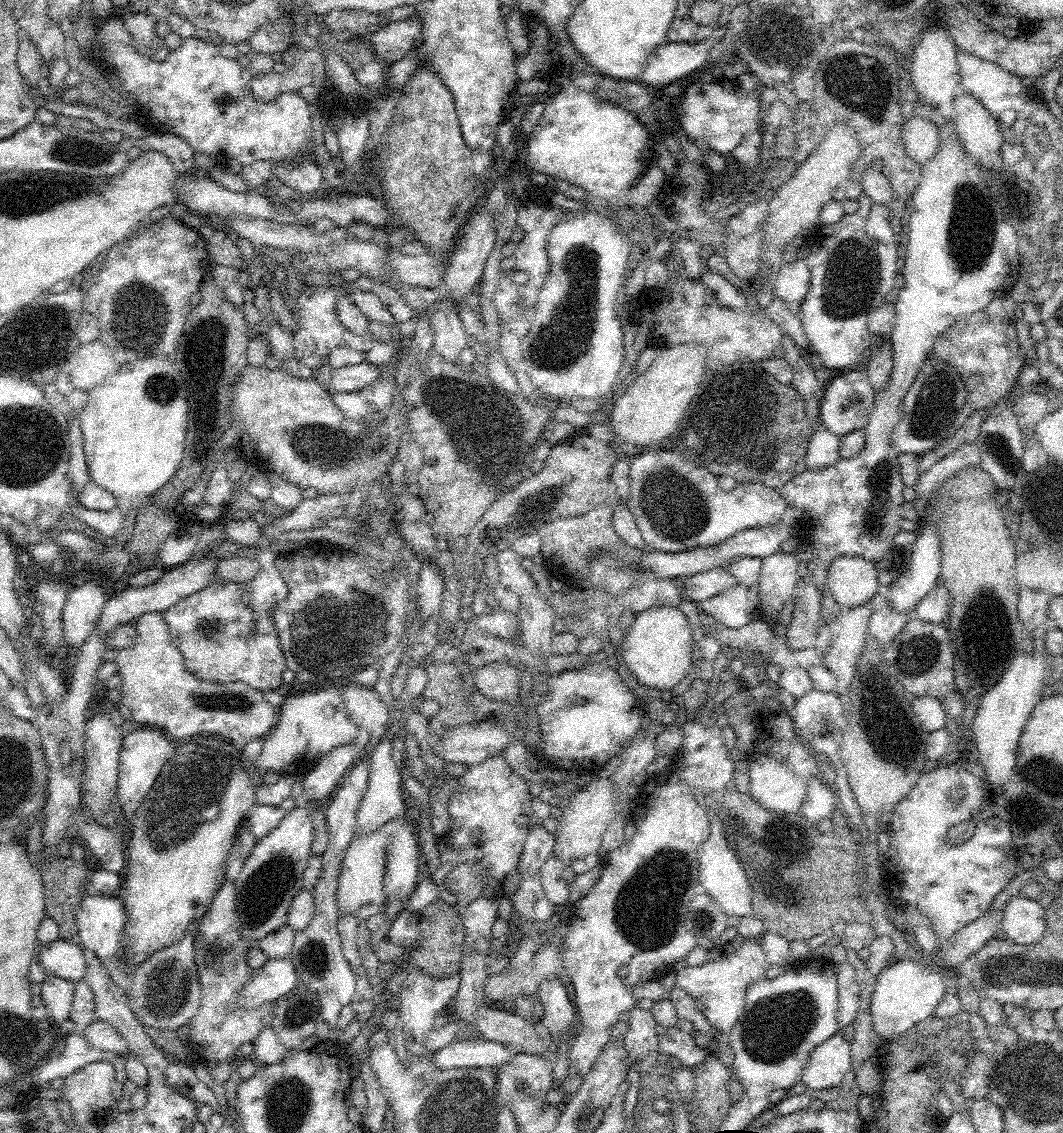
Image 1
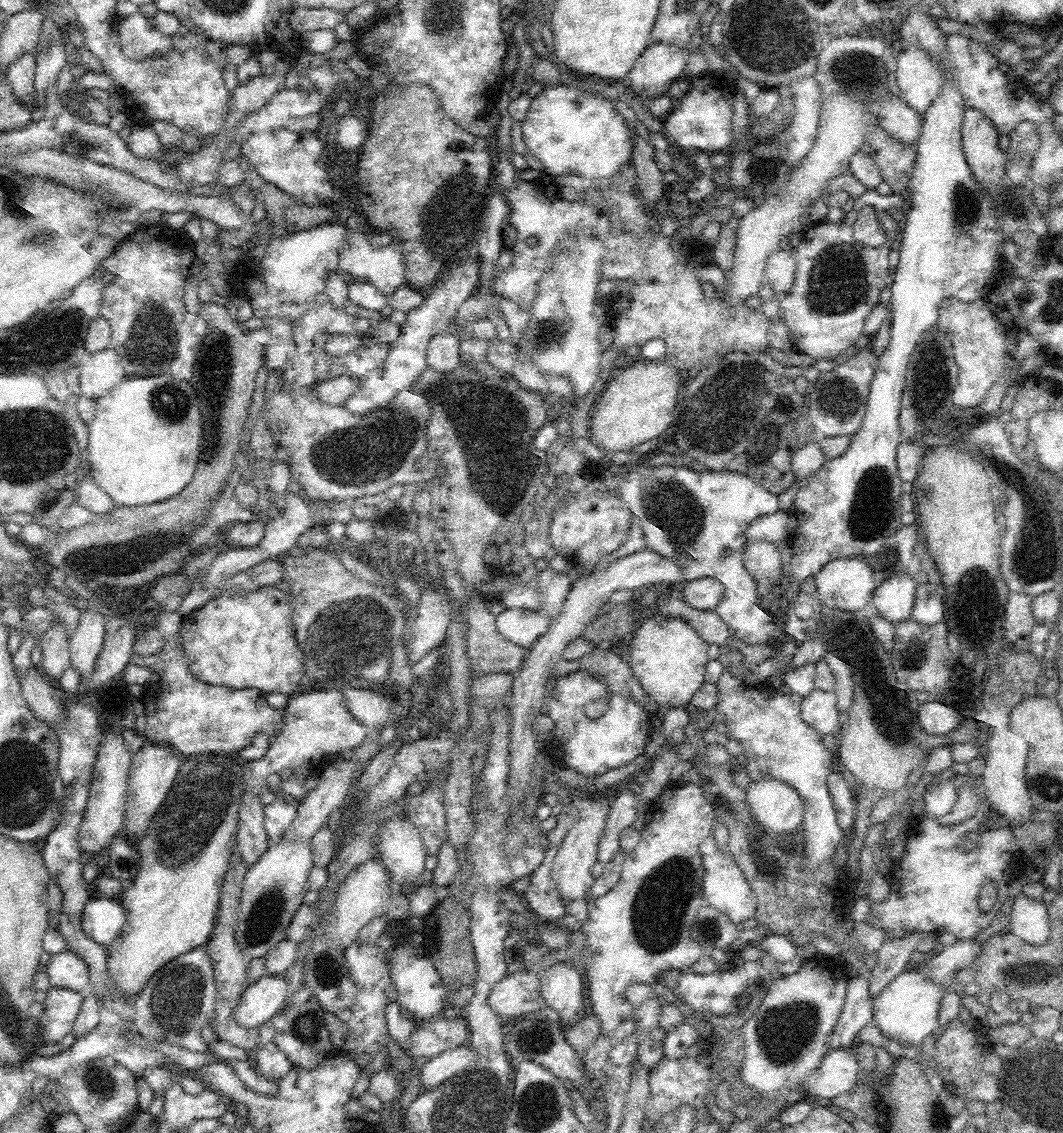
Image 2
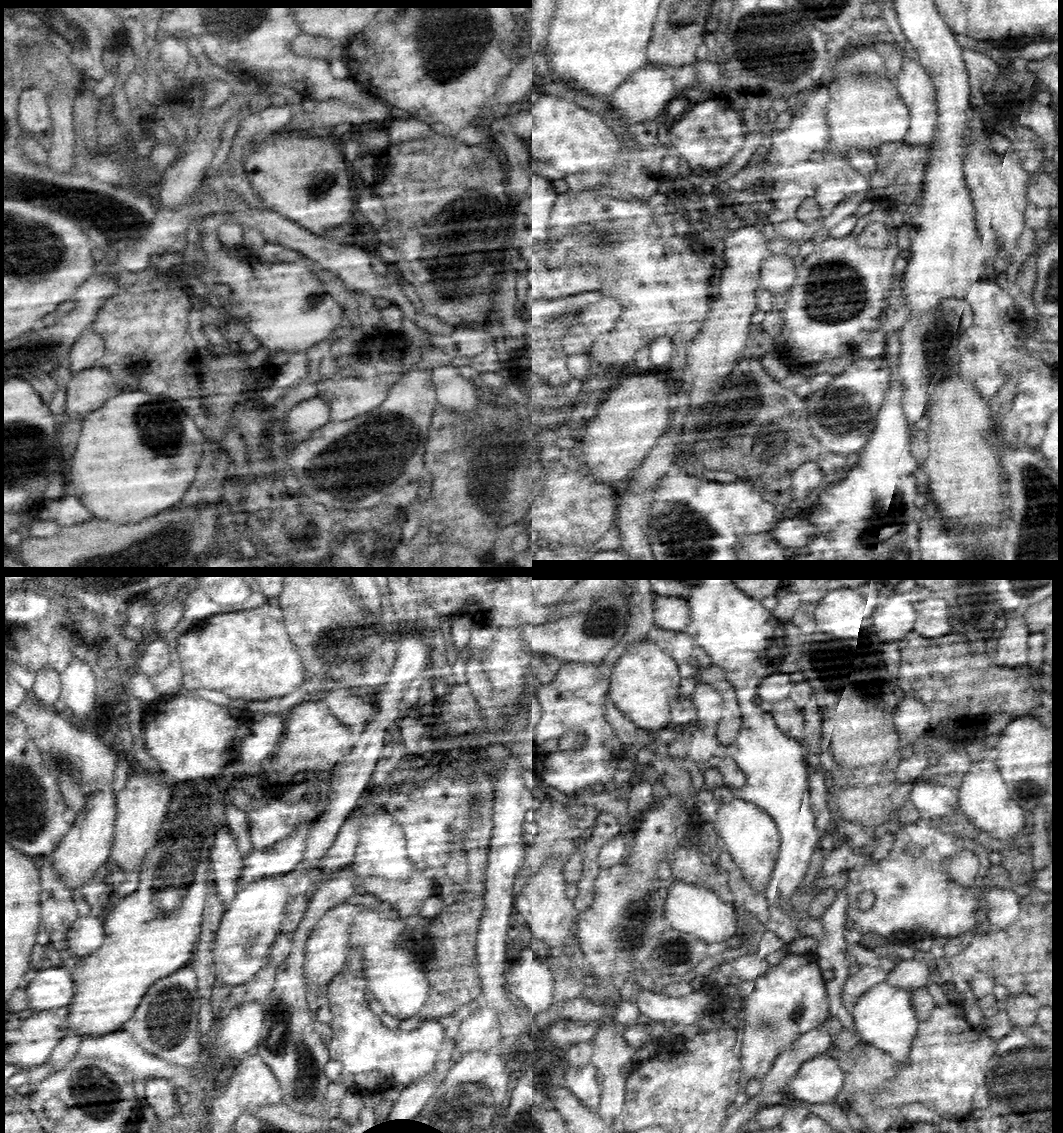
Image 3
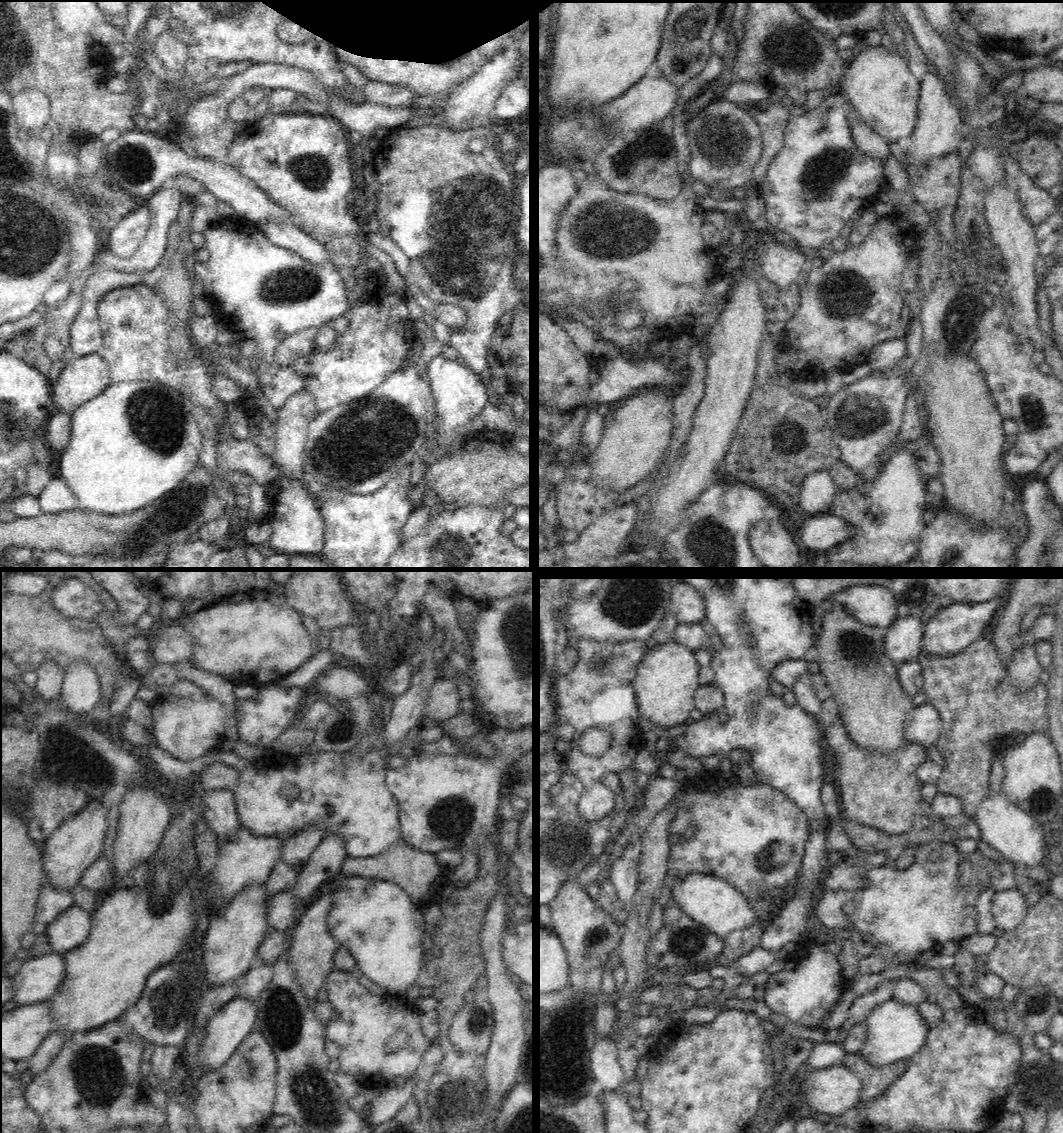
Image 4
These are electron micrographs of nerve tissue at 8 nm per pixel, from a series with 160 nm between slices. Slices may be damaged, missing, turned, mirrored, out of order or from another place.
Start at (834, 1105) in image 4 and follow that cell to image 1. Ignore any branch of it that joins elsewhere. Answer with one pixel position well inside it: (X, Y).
(825, 1069)

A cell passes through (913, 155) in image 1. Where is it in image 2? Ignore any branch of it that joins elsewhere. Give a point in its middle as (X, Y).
(844, 118)

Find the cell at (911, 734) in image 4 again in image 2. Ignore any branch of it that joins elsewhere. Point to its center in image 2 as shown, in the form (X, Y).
(938, 718)

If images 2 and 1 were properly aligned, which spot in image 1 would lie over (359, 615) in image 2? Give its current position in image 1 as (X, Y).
(349, 610)

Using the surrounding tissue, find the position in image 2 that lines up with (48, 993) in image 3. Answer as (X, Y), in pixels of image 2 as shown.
(57, 978)

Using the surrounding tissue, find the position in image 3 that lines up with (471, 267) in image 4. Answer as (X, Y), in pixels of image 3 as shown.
(474, 283)

